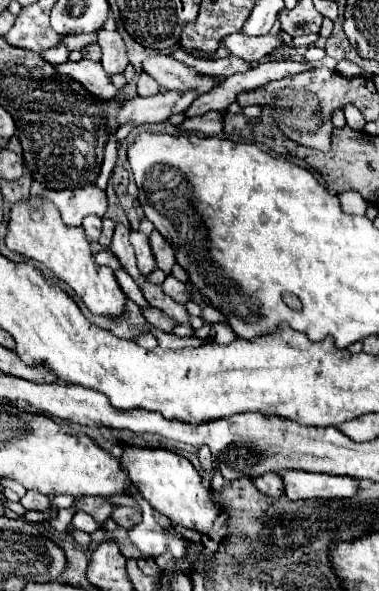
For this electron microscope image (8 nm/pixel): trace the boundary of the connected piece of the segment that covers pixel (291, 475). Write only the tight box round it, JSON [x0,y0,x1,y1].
[285,470,359,500]

